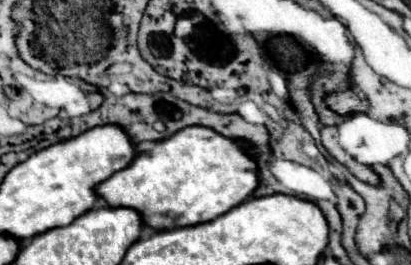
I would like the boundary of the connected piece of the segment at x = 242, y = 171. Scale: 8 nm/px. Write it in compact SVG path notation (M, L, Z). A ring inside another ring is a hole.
M185 127L171 137L159 141L155 149L139 153L133 163L111 175L107 181L97 185L97 195L111 207L133 207L143 215L143 223L155 229L175 229L197 223L213 221L215 217L231 211L253 195L259 187L259 169L255 157L249 153L247 143L235 143L235 139L223 139L223 135L209 127Z

